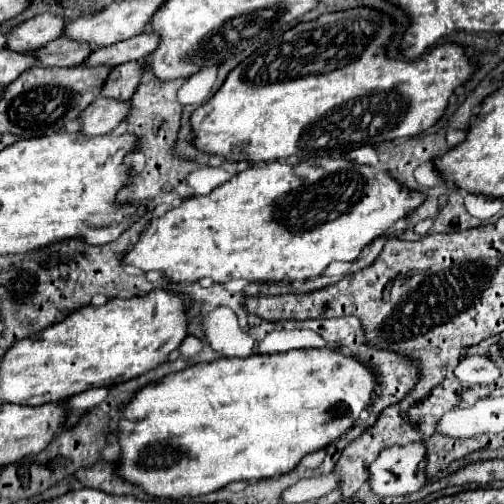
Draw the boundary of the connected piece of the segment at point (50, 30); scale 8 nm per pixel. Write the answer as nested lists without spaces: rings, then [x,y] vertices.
[[[43,13],[43,15],[37,15],[33,19],[21,23],[19,27],[15,27],[9,33],[7,47],[13,51],[31,53],[63,35],[65,35],[65,19],[59,15]]]

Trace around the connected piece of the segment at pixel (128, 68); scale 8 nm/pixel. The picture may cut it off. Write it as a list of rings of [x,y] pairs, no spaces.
[[[139,61],[113,67],[113,73],[109,75],[109,81],[105,83],[105,89],[101,91],[101,95],[113,97],[113,99],[131,99],[145,71],[147,71],[145,65]]]

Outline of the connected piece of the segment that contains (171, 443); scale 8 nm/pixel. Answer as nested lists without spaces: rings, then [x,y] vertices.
[[[327,347],[321,349],[297,349],[297,351],[285,351],[285,353],[273,353],[273,355],[249,355],[245,359],[237,357],[221,357],[217,361],[209,363],[199,363],[193,367],[187,367],[179,373],[171,373],[169,377],[163,377],[161,381],[147,385],[141,389],[133,401],[123,411],[123,419],[119,421],[119,445],[121,445],[121,461],[119,461],[119,475],[125,477],[127,481],[139,485],[145,489],[145,493],[155,495],[155,497],[165,497],[165,499],[181,499],[181,497],[199,497],[213,493],[217,489],[223,489],[225,485],[233,481],[259,481],[261,477],[277,477],[283,473],[289,473],[291,469],[297,467],[297,463],[307,455],[317,449],[327,447],[335,439],[343,435],[343,431],[349,431],[351,425],[359,419],[359,413],[371,403],[375,397],[375,387],[377,387],[377,375],[361,363],[353,355],[345,355]]]

